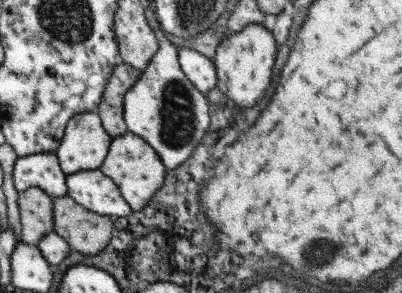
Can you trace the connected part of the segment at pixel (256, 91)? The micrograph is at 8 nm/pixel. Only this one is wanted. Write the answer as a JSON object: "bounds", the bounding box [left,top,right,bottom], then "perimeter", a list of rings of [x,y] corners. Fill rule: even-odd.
{"bounds":[216,24,277,108],"perimeter":[[[248,24],[244,30],[226,37],[216,48],[217,87],[237,106],[252,108],[260,104],[272,88],[272,70],[276,64],[277,42],[272,31],[262,24]]]}

